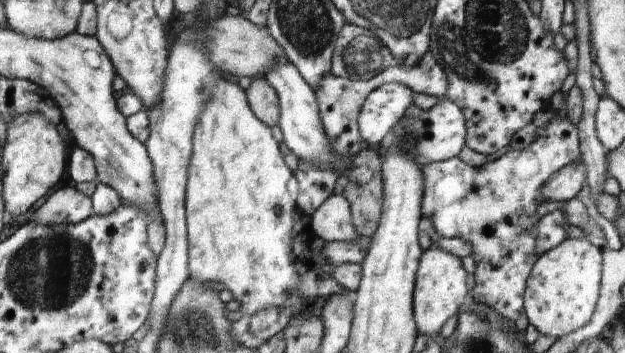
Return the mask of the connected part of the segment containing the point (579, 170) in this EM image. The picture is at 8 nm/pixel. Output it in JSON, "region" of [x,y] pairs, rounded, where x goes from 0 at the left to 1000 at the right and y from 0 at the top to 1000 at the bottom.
{"region":[[[931,448],[918,465],[906,467],[888,490],[869,541],[874,569],[907,572],[917,567],[938,530],[939,490]]]}

